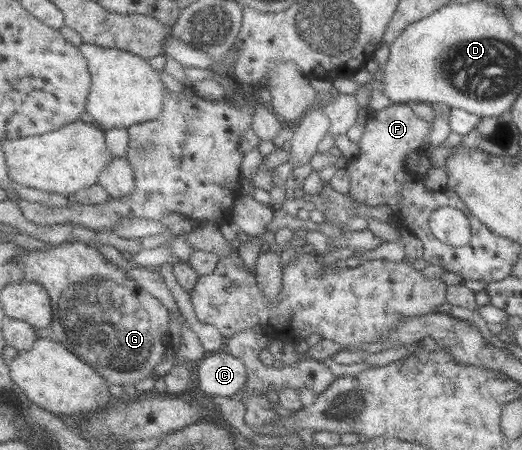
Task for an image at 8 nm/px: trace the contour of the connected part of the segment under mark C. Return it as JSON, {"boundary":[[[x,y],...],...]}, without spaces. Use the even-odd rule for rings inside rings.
{"boundary":[[[226,350],[208,354],[198,365],[198,386],[202,392],[216,396],[237,396],[248,381],[246,362]]]}

